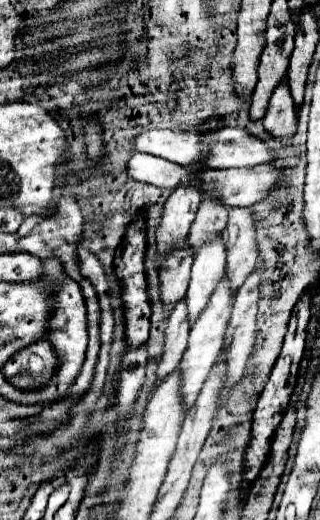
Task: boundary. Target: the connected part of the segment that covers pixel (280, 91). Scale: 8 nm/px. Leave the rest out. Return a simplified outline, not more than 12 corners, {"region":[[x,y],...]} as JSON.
{"region":[[286,79],[276,85],[262,123],[272,137],[290,139],[298,123]]}

